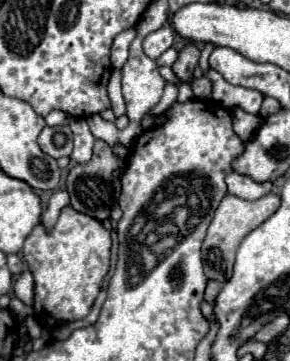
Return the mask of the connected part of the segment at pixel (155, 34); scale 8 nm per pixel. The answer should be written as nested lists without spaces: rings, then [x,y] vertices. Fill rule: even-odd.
[[[162,27],[162,29],[158,29],[158,31],[152,31],[152,33],[148,33],[146,39],[142,41],[144,53],[146,53],[150,59],[156,59],[156,57],[162,55],[166,49],[170,49],[172,39],[174,39],[174,31],[172,31],[170,27]]]

